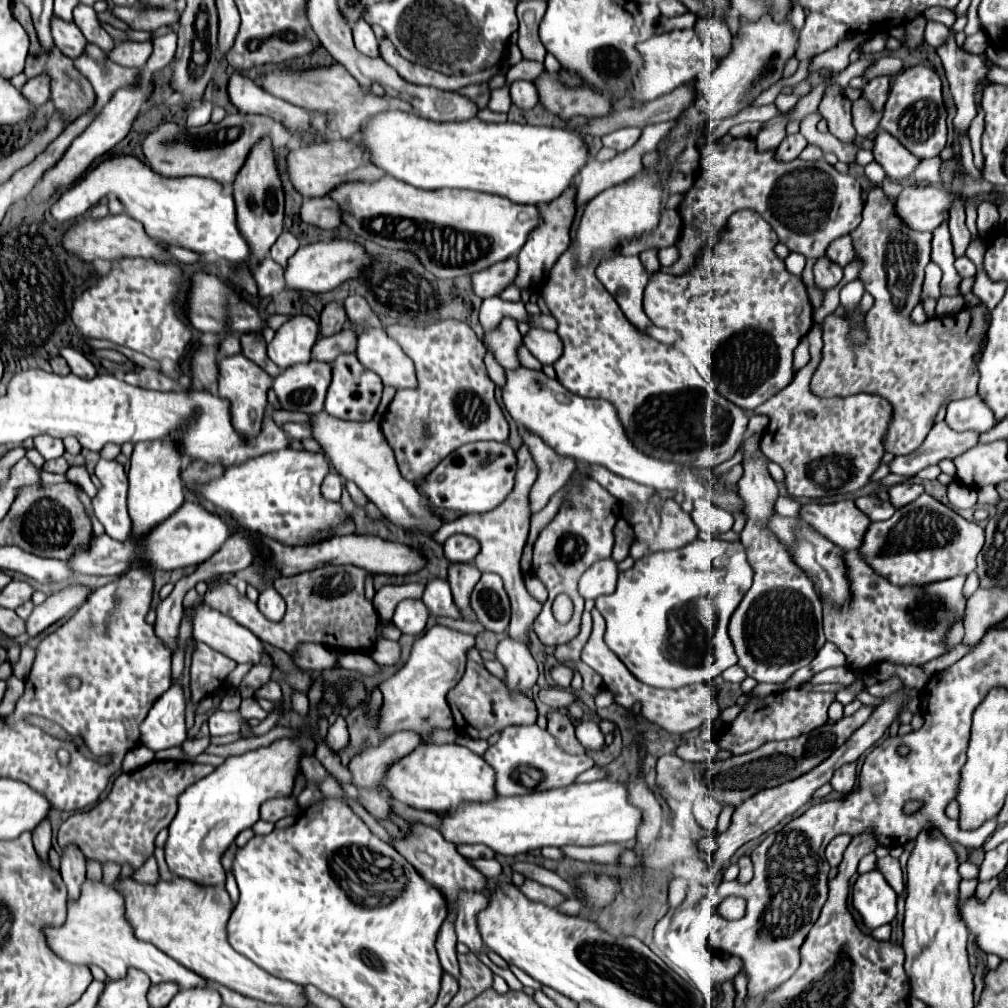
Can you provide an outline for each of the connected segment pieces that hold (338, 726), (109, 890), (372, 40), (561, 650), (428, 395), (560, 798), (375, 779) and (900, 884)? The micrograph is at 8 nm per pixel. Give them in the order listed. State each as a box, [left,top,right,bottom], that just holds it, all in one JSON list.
[[326,716,348,750],[44,880,206,988],[352,20,378,58],[554,610,592,664],[382,320,508,482],[440,780,642,856],[350,732,422,818],[876,856,904,894]]

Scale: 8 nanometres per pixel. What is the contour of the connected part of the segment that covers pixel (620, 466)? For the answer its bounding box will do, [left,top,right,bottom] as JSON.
[502,366,744,512]

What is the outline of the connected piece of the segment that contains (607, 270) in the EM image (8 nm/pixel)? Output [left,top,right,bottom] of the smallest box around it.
[596,256,652,330]

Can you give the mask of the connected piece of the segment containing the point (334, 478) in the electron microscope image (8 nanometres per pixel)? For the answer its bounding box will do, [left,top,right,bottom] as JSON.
[322,472,342,500]

